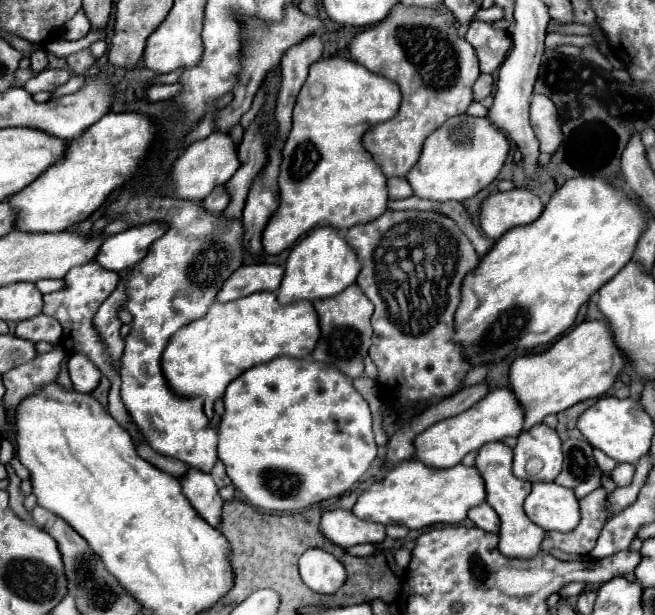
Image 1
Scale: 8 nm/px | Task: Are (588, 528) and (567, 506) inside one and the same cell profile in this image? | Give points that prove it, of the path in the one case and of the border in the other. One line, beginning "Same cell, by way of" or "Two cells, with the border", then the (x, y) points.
Two cells, with the border (548, 534), (552, 533), (553, 531), (567, 532), (576, 528), (576, 526), (580, 523), (581, 520), (581, 508), (579, 506), (579, 501)

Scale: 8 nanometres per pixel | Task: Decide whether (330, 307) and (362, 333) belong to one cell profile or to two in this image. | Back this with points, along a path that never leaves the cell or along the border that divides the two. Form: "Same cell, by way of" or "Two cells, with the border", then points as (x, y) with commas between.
Same cell, by way of (348, 320)

